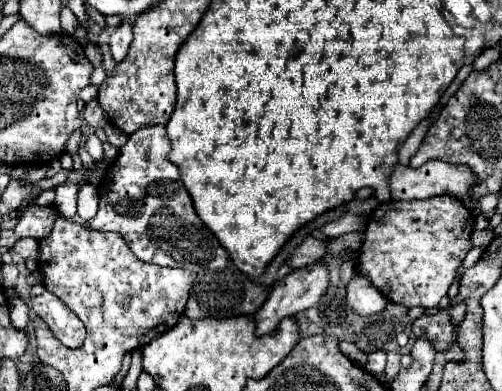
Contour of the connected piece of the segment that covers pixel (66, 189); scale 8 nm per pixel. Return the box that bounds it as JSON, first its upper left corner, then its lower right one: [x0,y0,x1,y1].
[54,170,86,218]

